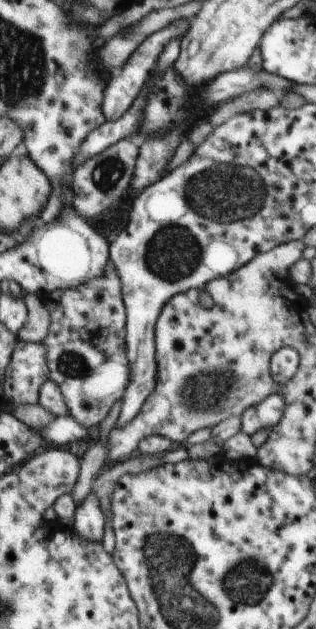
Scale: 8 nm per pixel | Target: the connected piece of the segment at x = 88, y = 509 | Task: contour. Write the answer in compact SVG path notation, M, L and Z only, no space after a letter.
M92 493L86 501L77 506L74 531L91 542L103 543L105 538L105 513L102 511L98 498Z

